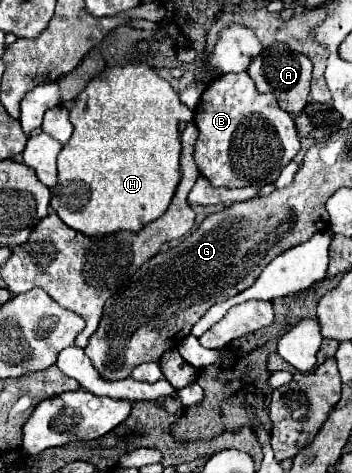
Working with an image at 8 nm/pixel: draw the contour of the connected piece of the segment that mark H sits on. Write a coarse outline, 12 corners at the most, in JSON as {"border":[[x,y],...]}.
{"border":[[145,62],[69,110],[51,206],[137,232],[179,184],[194,112]]}

